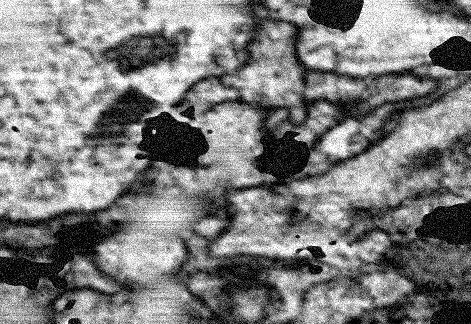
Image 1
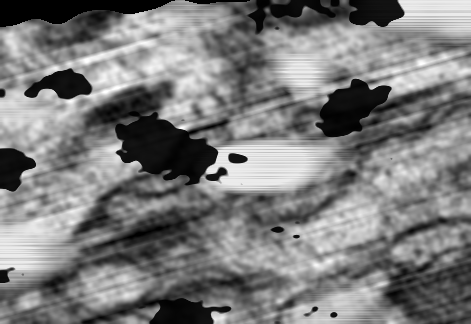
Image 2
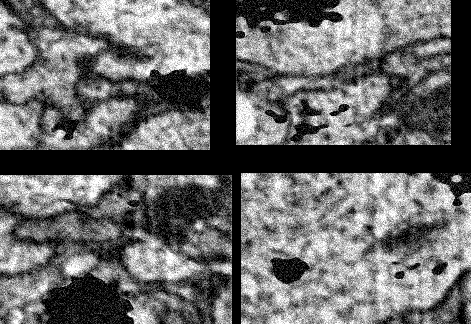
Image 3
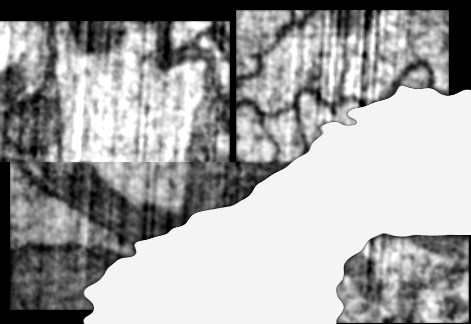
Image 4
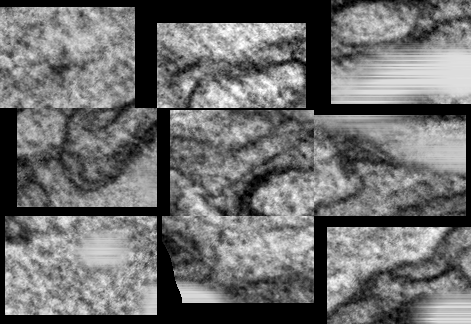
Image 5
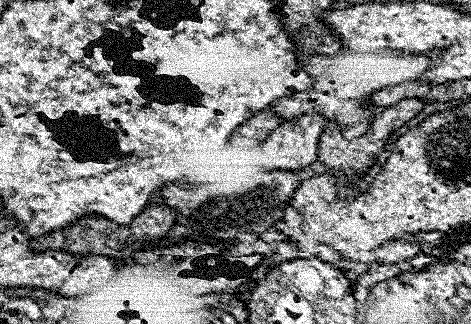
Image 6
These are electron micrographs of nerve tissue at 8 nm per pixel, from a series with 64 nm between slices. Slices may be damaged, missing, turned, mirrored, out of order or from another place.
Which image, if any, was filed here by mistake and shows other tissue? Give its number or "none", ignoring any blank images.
4

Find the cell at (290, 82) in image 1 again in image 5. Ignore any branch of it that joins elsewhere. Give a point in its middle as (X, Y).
(385, 190)

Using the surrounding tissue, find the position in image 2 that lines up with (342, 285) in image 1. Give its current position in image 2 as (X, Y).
(303, 303)

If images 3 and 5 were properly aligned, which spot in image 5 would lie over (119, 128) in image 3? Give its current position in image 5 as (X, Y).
(141, 135)

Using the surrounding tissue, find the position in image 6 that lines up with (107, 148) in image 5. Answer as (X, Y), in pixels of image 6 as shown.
(357, 165)

